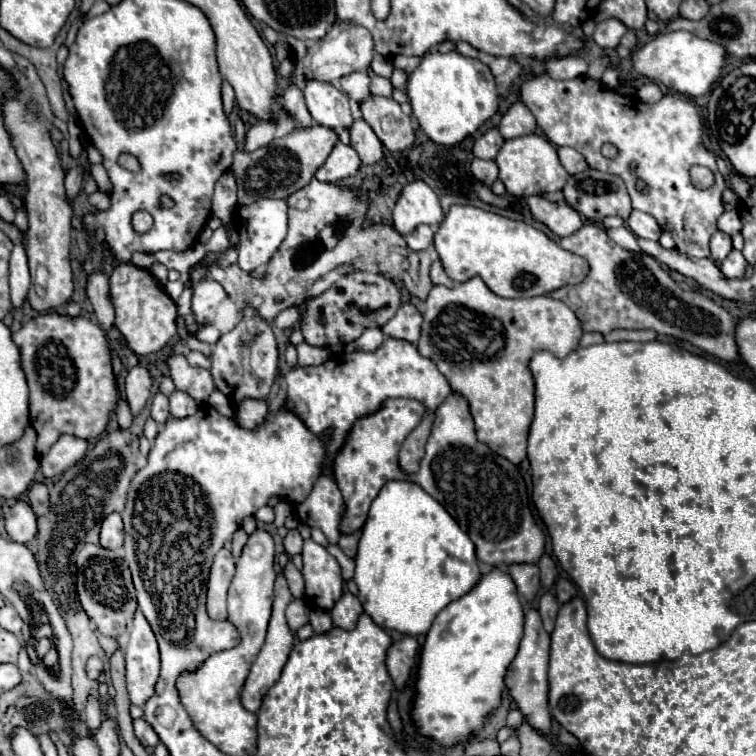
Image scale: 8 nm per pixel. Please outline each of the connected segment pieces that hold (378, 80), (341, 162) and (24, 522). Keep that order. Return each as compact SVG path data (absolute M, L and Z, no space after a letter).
M367 68L365 70L367 74L369 74L369 78L371 78L371 92L373 94L377 94L377 96L385 96L385 98L389 98L391 96L391 92L393 92L393 86L391 86L391 82L387 80L387 78L381 78L381 76L377 76L371 68Z
M337 142L325 164L315 172L315 178L321 182L339 182L343 178L353 176L359 170L359 166L361 160L357 152L351 146Z
M17 500L5 514L5 530L13 542L29 544L37 534L35 514L31 506L23 500Z

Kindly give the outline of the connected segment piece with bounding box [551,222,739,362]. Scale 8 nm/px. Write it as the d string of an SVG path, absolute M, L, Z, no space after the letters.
M593 222L585 224L575 234L561 238L559 244L589 262L589 274L583 282L551 292L551 298L565 302L575 312L585 332L607 334L615 328L651 328L657 334L687 340L725 362L739 360L735 318L701 292L681 290L649 254L623 250L605 234L601 224Z

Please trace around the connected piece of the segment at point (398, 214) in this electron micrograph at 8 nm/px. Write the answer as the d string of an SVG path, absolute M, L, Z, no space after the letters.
M421 180L411 182L403 188L395 208L393 208L393 226L405 236L421 224L435 226L443 220L443 210L439 206L437 194Z

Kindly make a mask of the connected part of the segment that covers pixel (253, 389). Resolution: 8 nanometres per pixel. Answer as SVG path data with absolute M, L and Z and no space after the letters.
M259 314L243 316L231 332L223 334L219 342L211 346L211 374L215 388L223 392L233 402L233 406L239 406L247 398L265 400L277 376L277 356L277 340L271 332L271 326Z

